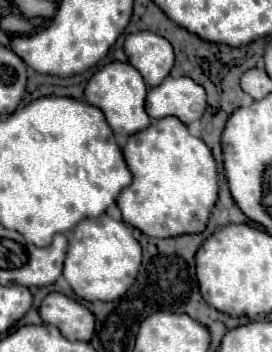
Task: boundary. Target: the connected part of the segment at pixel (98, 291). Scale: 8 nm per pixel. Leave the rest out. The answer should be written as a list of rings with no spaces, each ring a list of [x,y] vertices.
[[[101,215],[97,219],[83,219],[69,235],[69,251],[63,267],[63,275],[71,289],[85,301],[113,301],[119,299],[135,281],[139,265],[141,265],[141,245],[131,235],[129,227],[123,221],[115,221],[109,215]]]

